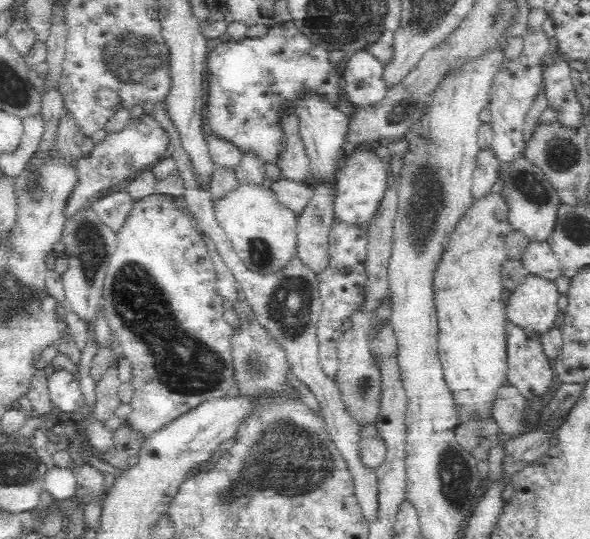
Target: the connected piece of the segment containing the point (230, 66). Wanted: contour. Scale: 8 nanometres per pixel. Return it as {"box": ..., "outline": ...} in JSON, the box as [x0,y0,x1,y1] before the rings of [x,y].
{"box":[205,21,340,163],"outline":[[[292,21],[276,24],[266,30],[266,34],[258,38],[239,40],[230,39],[218,44],[214,50],[207,53],[205,61],[205,124],[207,131],[217,132],[220,136],[233,142],[240,150],[257,150],[265,162],[276,163],[278,160],[278,144],[280,129],[278,129],[278,106],[287,100],[294,101],[294,92],[298,86],[313,87],[320,90],[330,102],[335,102],[340,94],[340,80],[338,66],[328,60],[328,51],[315,46],[305,37]]]}

